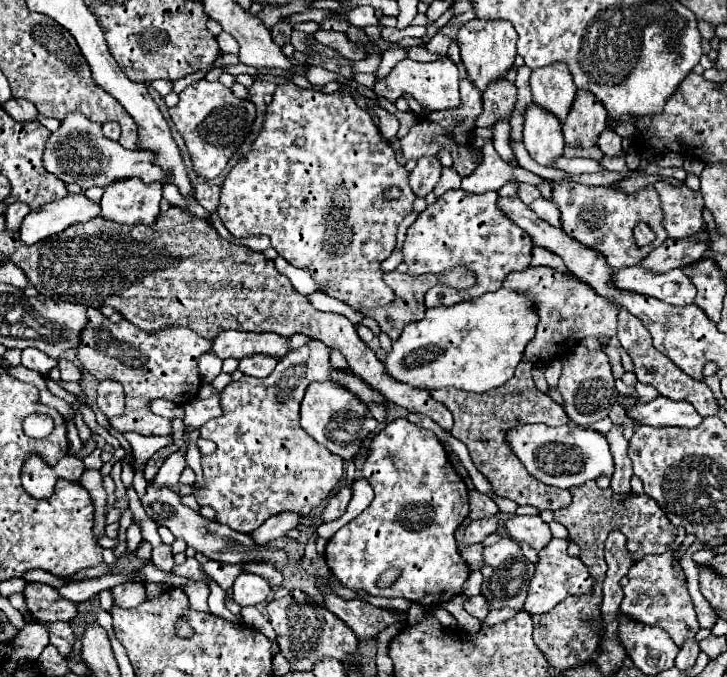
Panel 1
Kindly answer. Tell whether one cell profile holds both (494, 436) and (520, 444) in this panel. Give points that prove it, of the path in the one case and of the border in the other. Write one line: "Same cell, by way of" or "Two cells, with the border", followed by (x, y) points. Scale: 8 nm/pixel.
Two cells, with the border (538, 480), (534, 479), (526, 471), (522, 462), (511, 452), (510, 446), (506, 441), (506, 433), (516, 425), (544, 424), (549, 427), (556, 427)

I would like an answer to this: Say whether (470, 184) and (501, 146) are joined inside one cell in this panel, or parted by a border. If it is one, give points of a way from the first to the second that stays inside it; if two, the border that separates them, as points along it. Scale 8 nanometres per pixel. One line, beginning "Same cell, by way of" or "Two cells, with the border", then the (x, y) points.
Two cells, with the border (493, 140), (494, 149), (496, 149), (496, 151), (499, 153), (499, 156), (503, 160), (509, 162), (509, 164), (512, 164), (514, 167), (517, 166)

